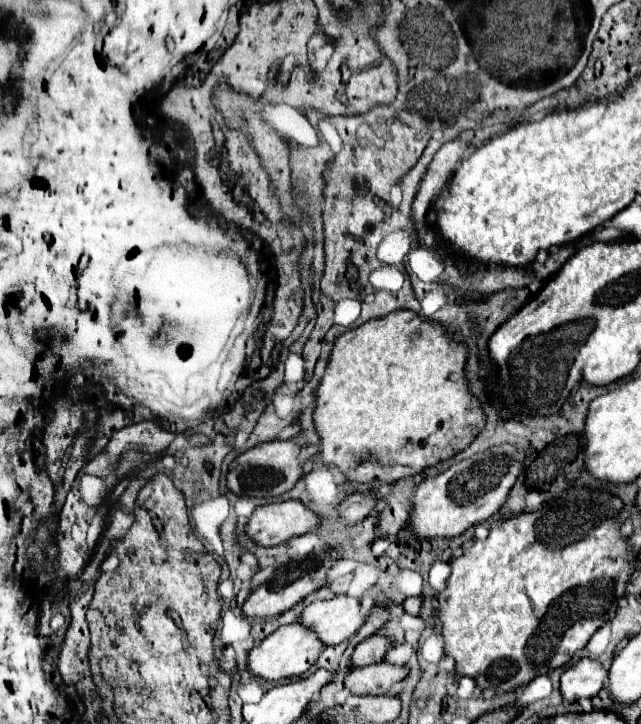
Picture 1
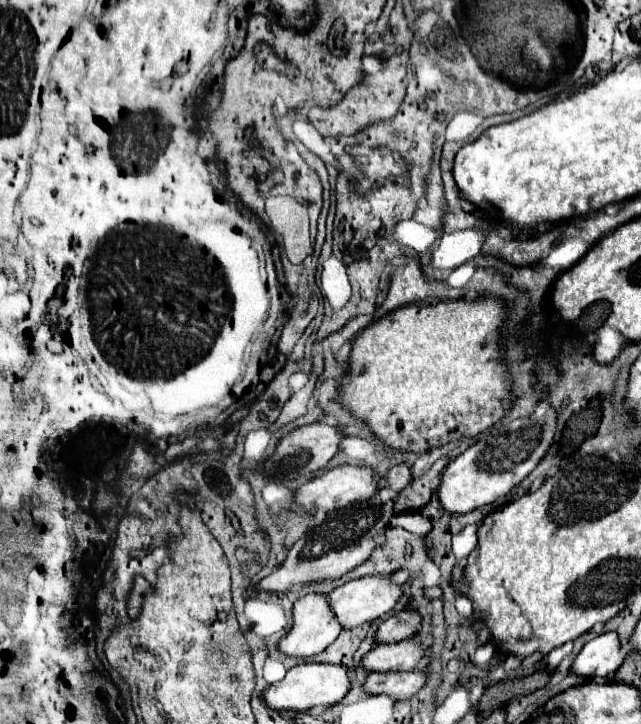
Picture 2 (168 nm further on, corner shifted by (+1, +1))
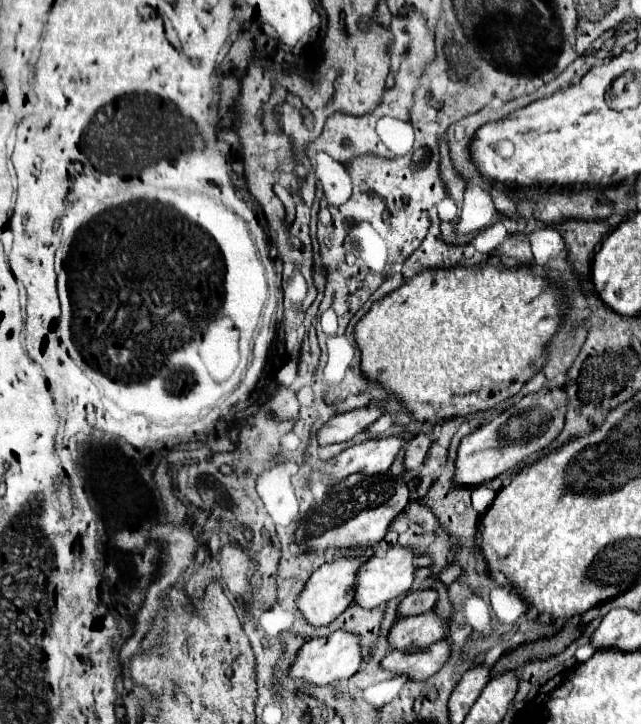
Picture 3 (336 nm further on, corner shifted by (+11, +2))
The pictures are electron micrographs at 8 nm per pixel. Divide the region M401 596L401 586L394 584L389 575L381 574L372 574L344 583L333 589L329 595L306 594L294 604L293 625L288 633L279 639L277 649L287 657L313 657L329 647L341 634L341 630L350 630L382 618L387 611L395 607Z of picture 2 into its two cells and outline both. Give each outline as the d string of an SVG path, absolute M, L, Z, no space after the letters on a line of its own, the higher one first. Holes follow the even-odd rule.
M372 574L354 579L333 589L328 595L328 602L332 615L335 615L341 630L350 630L382 618L387 611L391 611L395 607L401 596L401 586L394 584L389 575Z
M306 594L296 601L292 609L293 625L288 633L278 641L279 653L295 658L313 657L313 655L323 652L341 634L339 622L336 622L336 617L332 615L329 606L328 595Z

